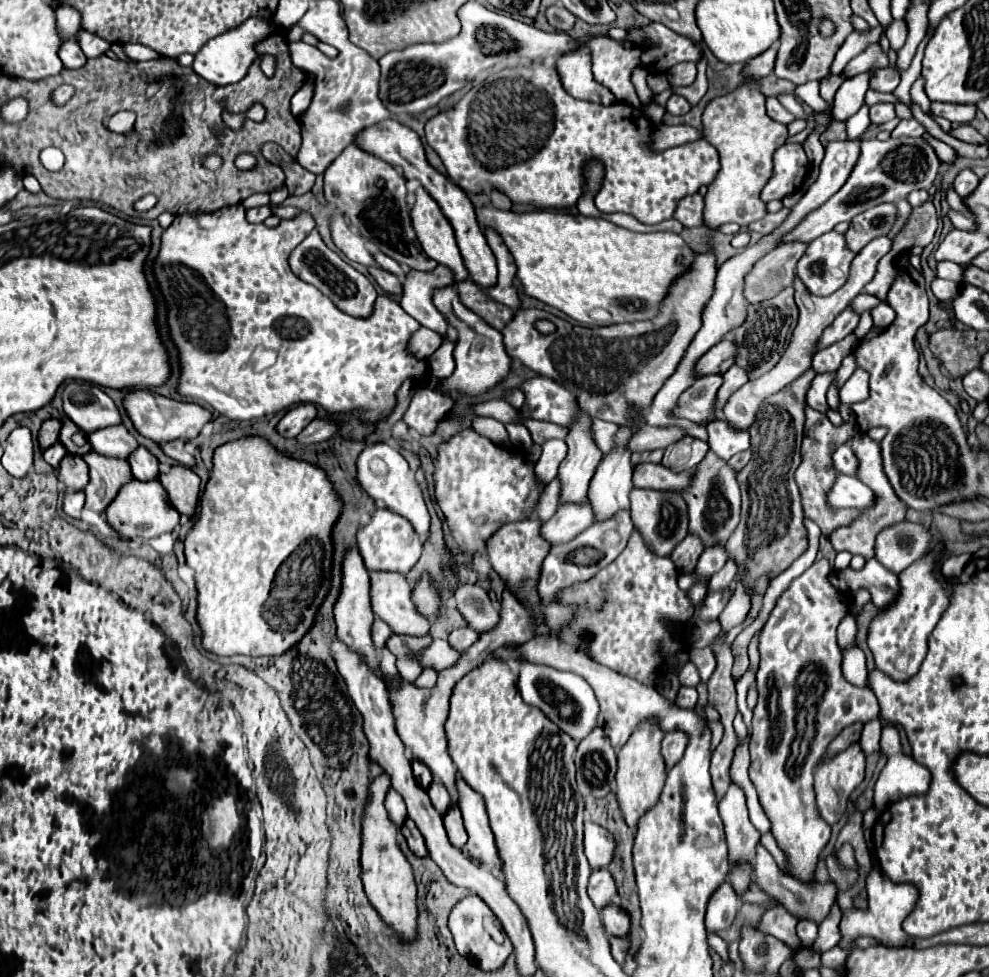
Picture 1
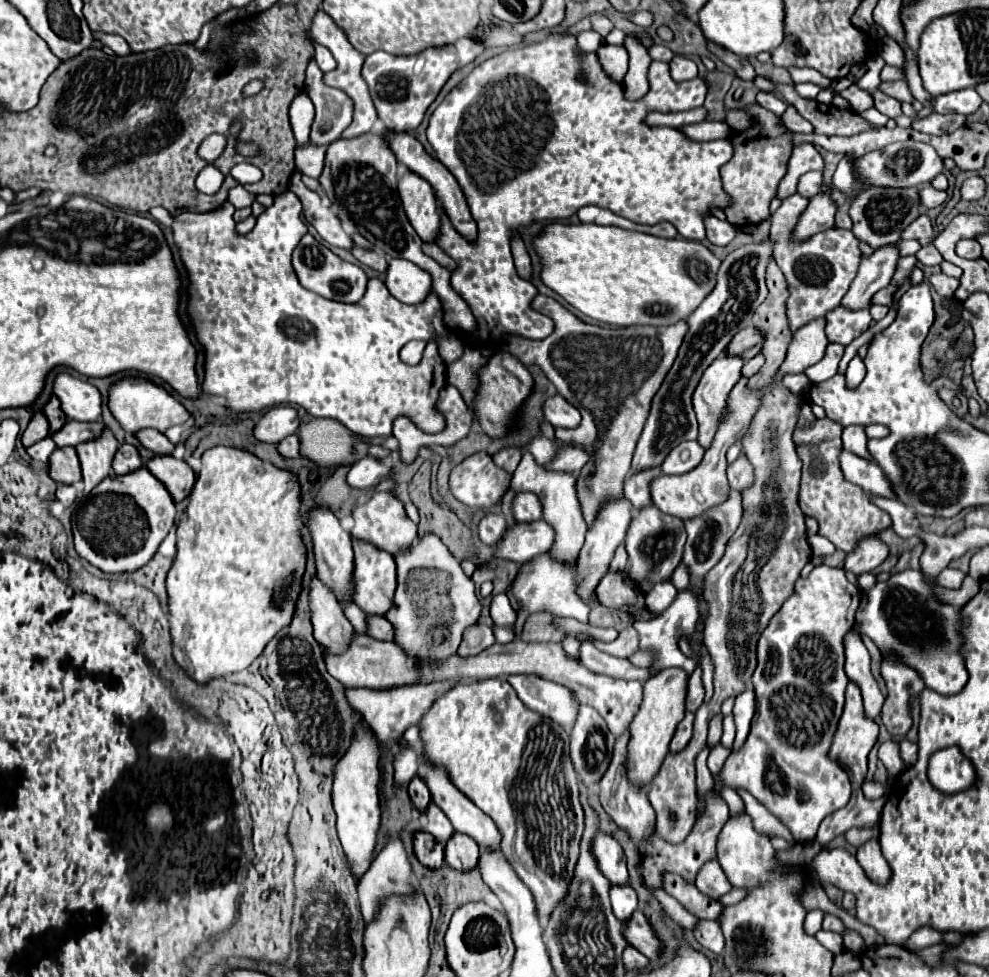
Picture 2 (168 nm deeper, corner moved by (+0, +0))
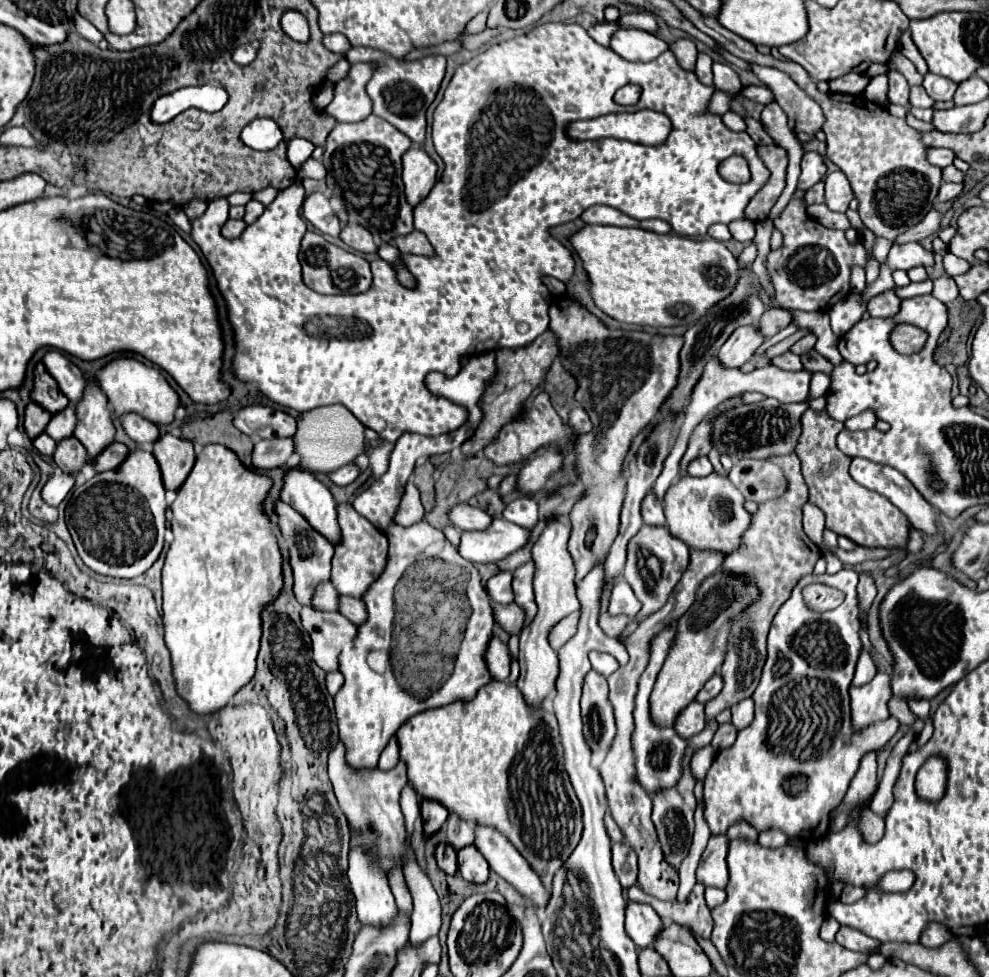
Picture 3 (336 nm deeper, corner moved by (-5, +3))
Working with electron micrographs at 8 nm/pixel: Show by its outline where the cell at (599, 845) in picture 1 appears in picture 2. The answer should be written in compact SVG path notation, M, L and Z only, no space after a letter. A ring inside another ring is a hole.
M608 833L594 835L592 843L594 859L598 859L598 869L602 869L602 875L610 879L610 883L626 883L628 871L626 871L626 857L622 851L622 845Z

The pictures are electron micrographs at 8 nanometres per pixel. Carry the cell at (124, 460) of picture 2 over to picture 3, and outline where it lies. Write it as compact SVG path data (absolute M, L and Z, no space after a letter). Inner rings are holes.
M113 442L113 444L109 444L109 446L99 454L99 456L95 456L95 460L91 462L91 466L93 466L95 472L113 470L113 468L117 468L117 466L125 460L127 452L129 452L129 450L127 450L125 444Z

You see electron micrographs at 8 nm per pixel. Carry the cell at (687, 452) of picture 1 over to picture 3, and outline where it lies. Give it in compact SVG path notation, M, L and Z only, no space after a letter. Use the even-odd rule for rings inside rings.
M701 456L701 458L697 458L697 460L693 460L689 464L689 470L687 472L689 472L689 476L703 478L703 476L707 476L707 474L713 472L713 466L711 466L711 462L709 462L707 456Z

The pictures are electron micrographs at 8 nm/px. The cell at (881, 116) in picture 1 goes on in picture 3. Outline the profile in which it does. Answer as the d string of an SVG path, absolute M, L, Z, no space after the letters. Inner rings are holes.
M889 70L887 78L889 78L889 100L893 104L907 106L907 102L909 102L909 84L907 84L905 76L897 70Z

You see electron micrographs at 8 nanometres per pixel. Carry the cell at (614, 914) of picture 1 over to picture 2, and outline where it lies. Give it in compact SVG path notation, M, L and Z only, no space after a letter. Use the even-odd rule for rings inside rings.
M634 911L634 915L624 923L624 937L632 947L636 947L648 959L652 961L658 959L660 941L654 937L652 927L642 911Z

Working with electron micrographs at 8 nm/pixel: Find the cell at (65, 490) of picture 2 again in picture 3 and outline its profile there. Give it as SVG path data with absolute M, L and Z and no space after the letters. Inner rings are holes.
M57 470L55 474L49 476L45 486L41 488L41 498L49 506L59 506L63 502L63 498L69 494L69 490L73 488L73 482L75 482L73 474L65 474L65 472Z

